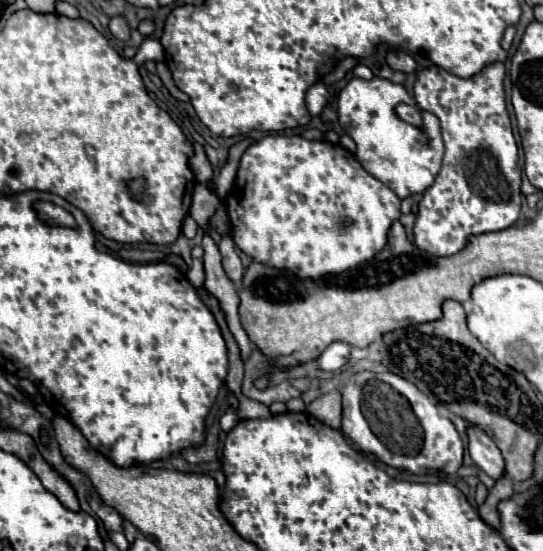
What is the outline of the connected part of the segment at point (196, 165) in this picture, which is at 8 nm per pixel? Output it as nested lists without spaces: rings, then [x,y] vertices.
[[[195,142],[195,156],[191,158],[191,168],[193,168],[195,176],[197,176],[197,182],[205,182],[205,184],[211,182],[213,168],[211,168],[211,164],[207,160],[205,148],[201,144],[197,144],[197,142]]]

